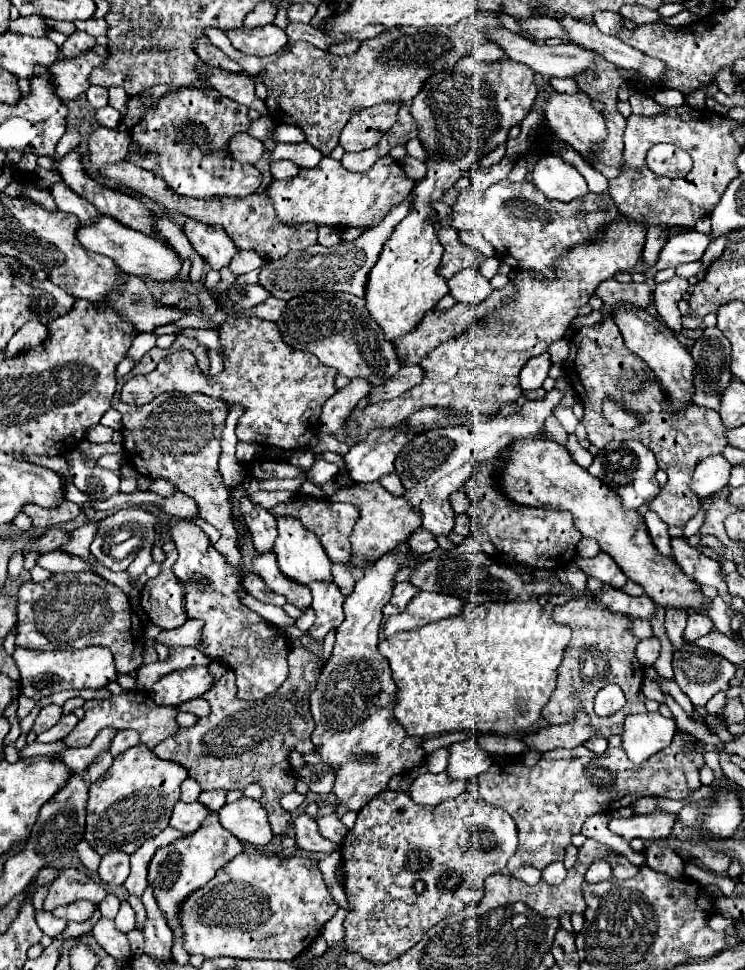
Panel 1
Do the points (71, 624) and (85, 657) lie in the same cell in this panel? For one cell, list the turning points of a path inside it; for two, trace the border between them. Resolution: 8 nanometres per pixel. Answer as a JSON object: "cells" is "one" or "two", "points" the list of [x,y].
{"cells":"two","points":[[16,647],[41,651],[74,651],[88,646],[105,646],[106,648],[109,648],[112,651],[117,673]]}

